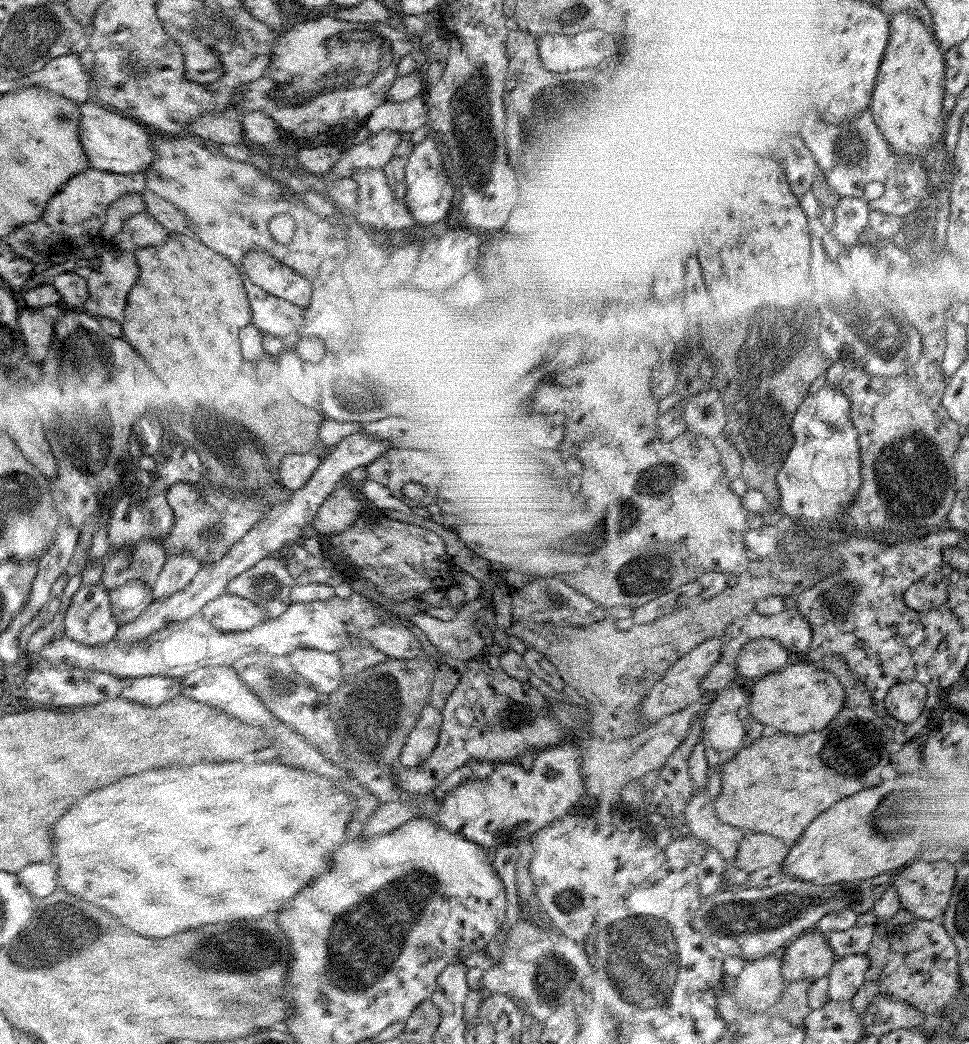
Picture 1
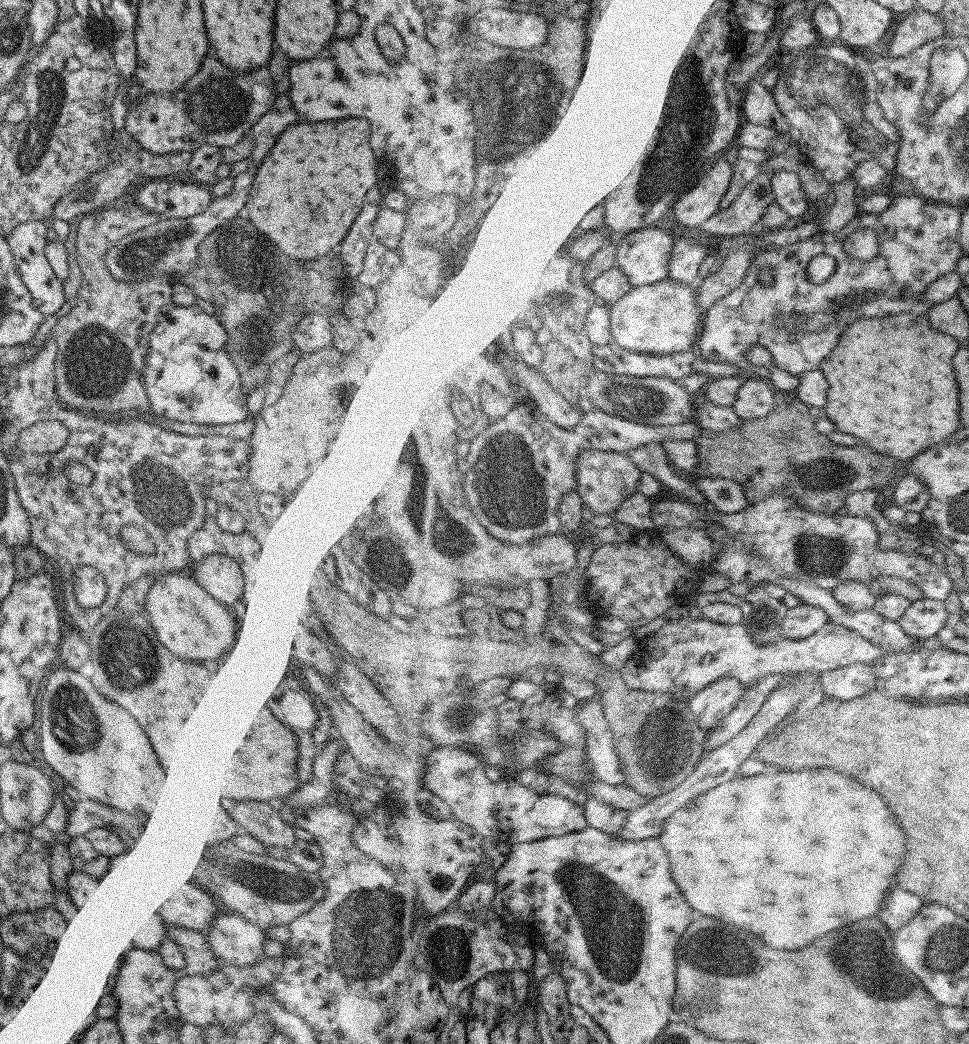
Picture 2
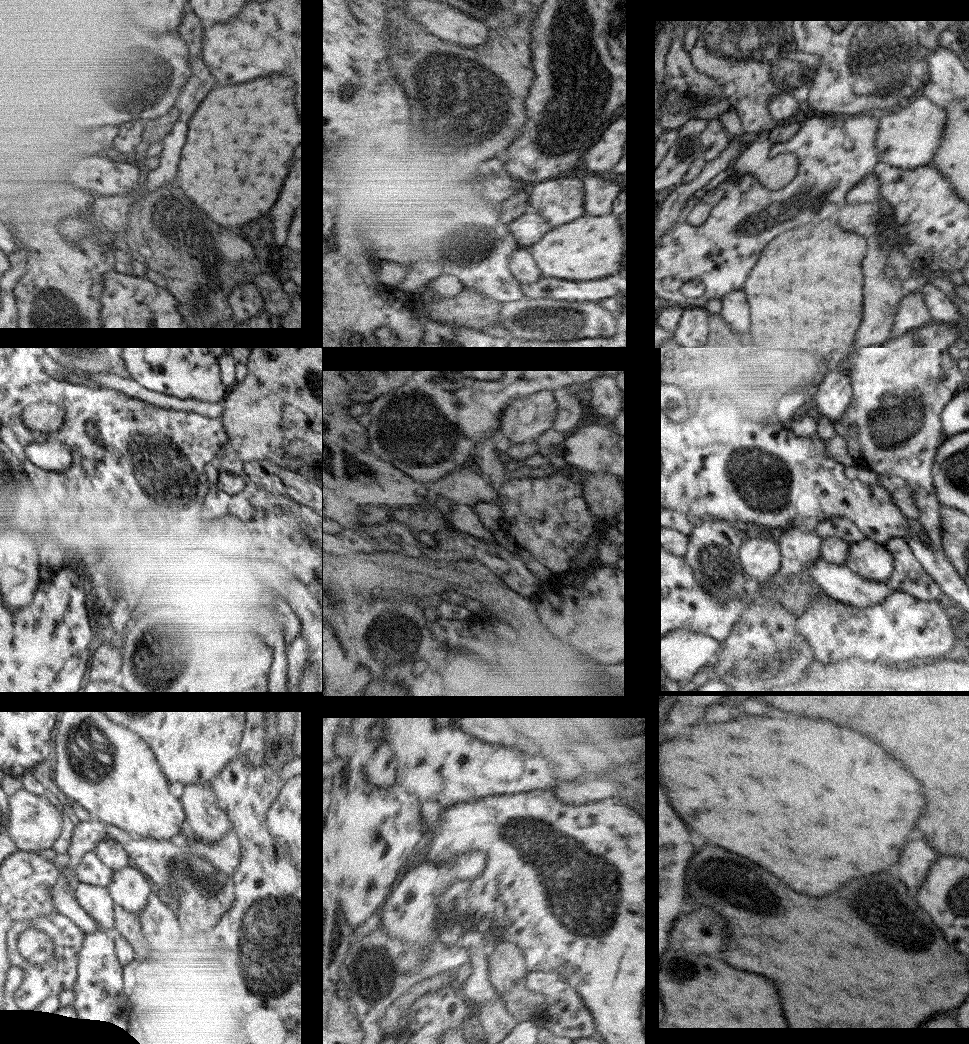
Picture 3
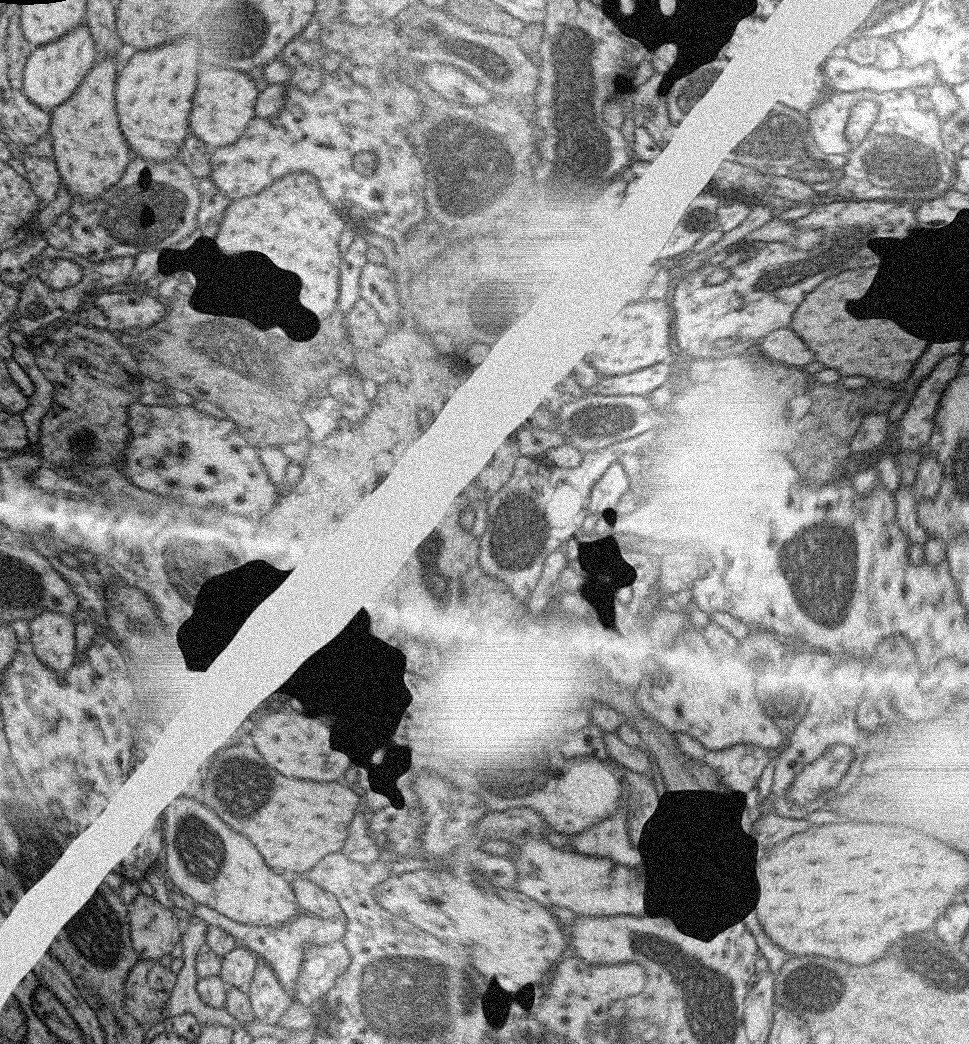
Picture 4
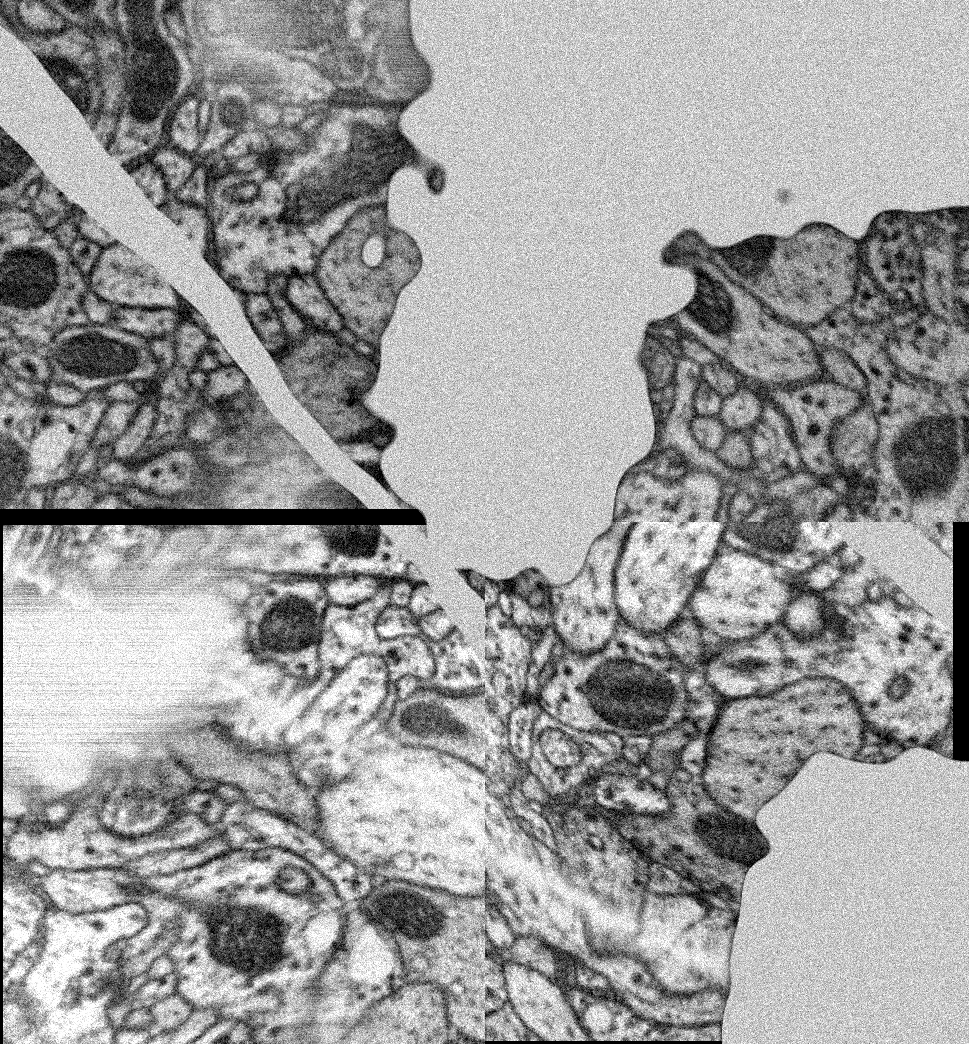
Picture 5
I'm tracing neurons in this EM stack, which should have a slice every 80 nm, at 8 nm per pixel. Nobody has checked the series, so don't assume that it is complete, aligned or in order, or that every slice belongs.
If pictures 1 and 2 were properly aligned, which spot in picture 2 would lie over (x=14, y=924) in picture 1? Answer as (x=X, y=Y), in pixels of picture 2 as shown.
(x=907, y=957)

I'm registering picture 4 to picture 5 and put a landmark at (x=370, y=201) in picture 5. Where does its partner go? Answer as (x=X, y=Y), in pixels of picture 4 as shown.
(x=843, y=265)

